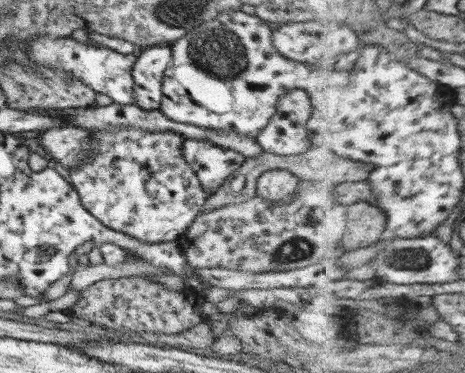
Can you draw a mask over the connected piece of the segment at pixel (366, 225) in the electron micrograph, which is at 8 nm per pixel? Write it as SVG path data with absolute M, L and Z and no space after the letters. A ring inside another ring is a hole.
M362 201L348 207L349 229L344 240L348 253L372 246L389 234L388 213L378 204Z

